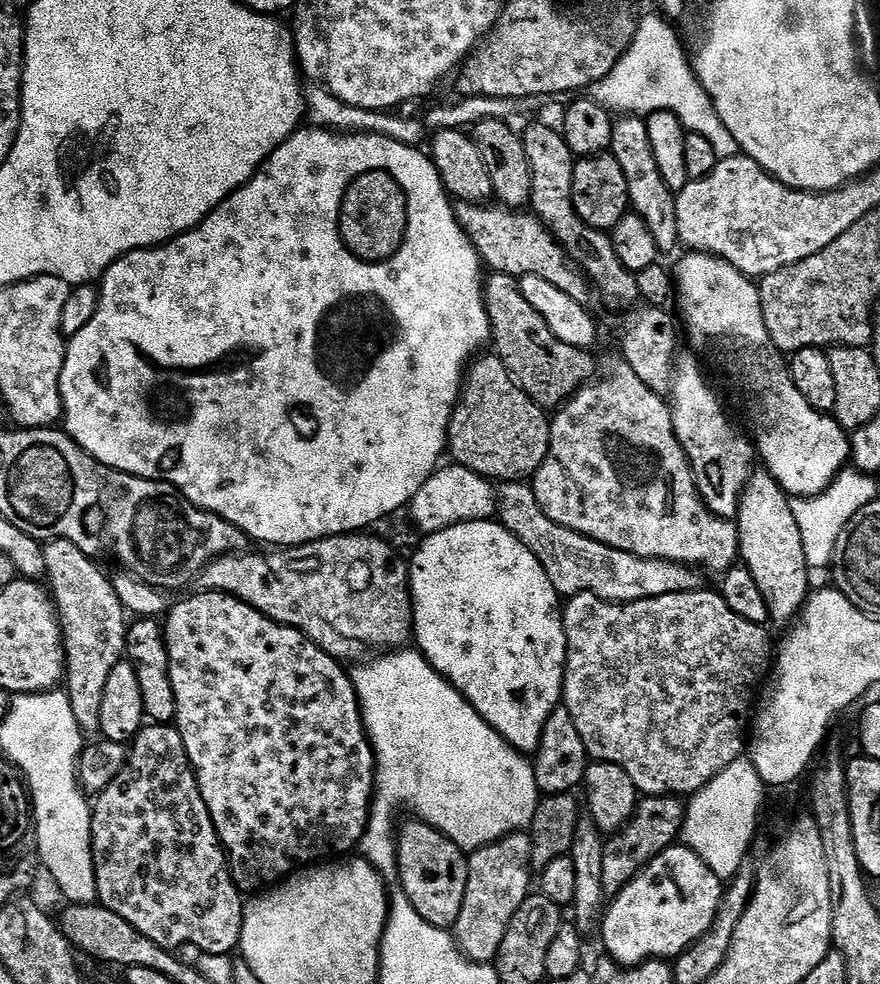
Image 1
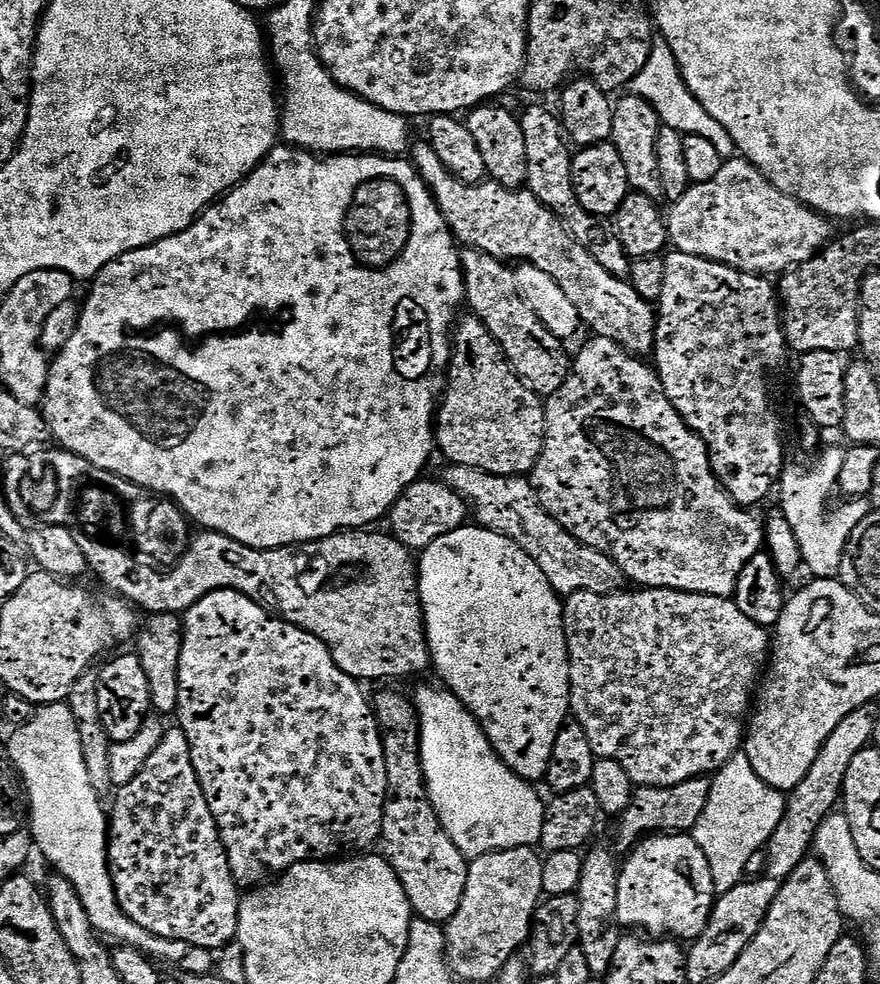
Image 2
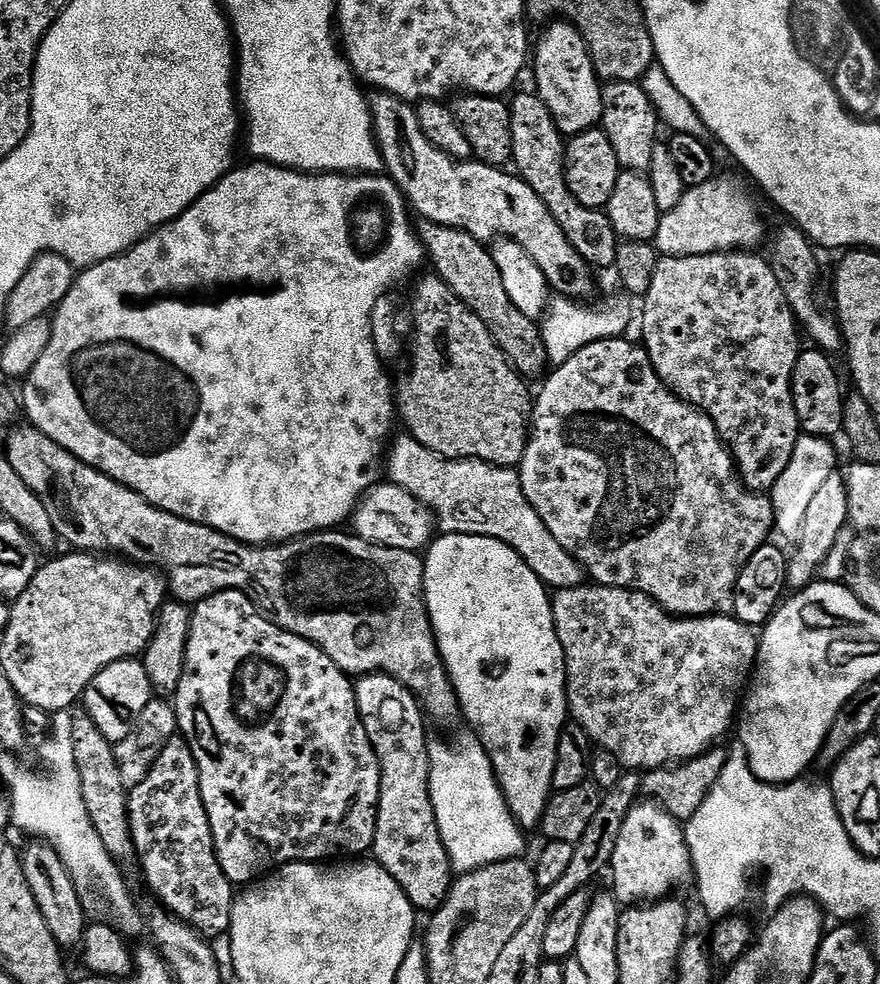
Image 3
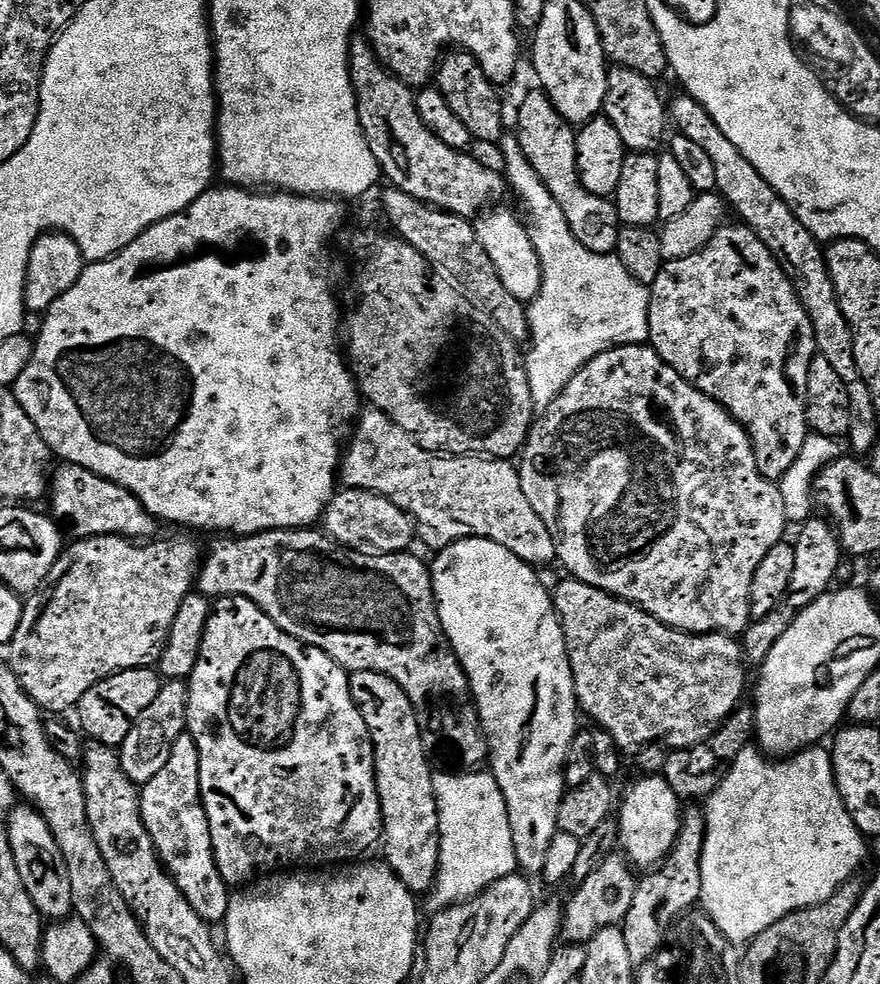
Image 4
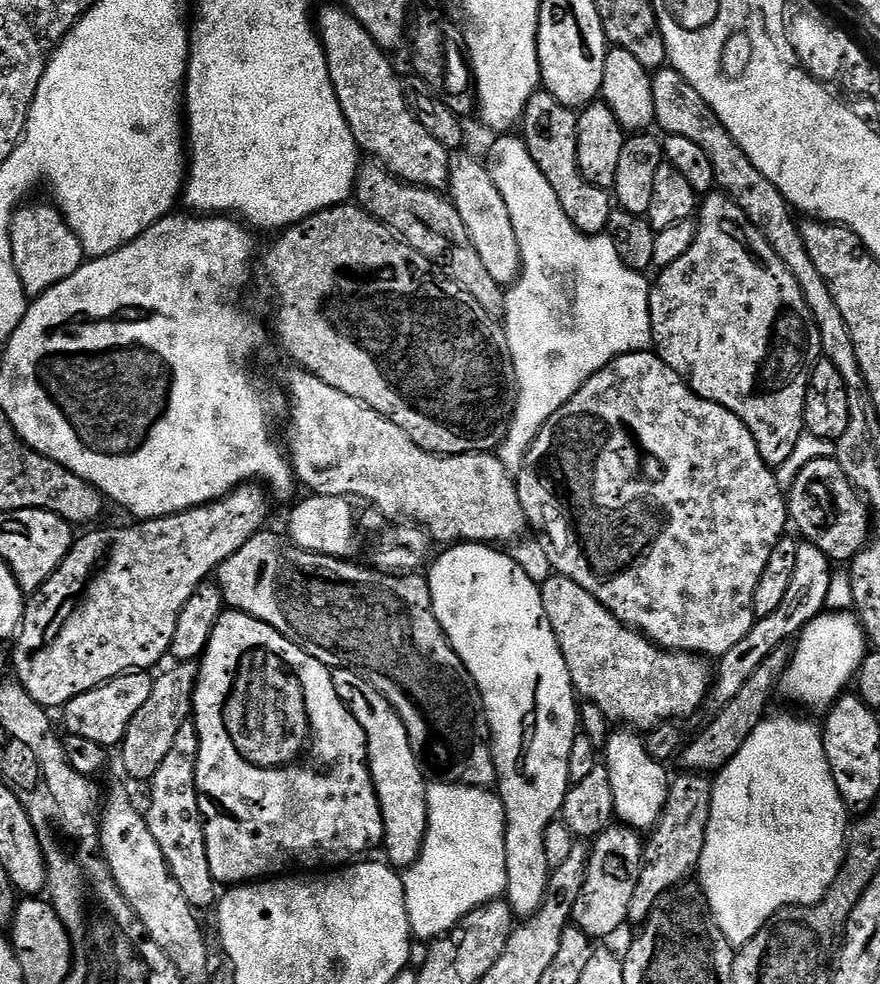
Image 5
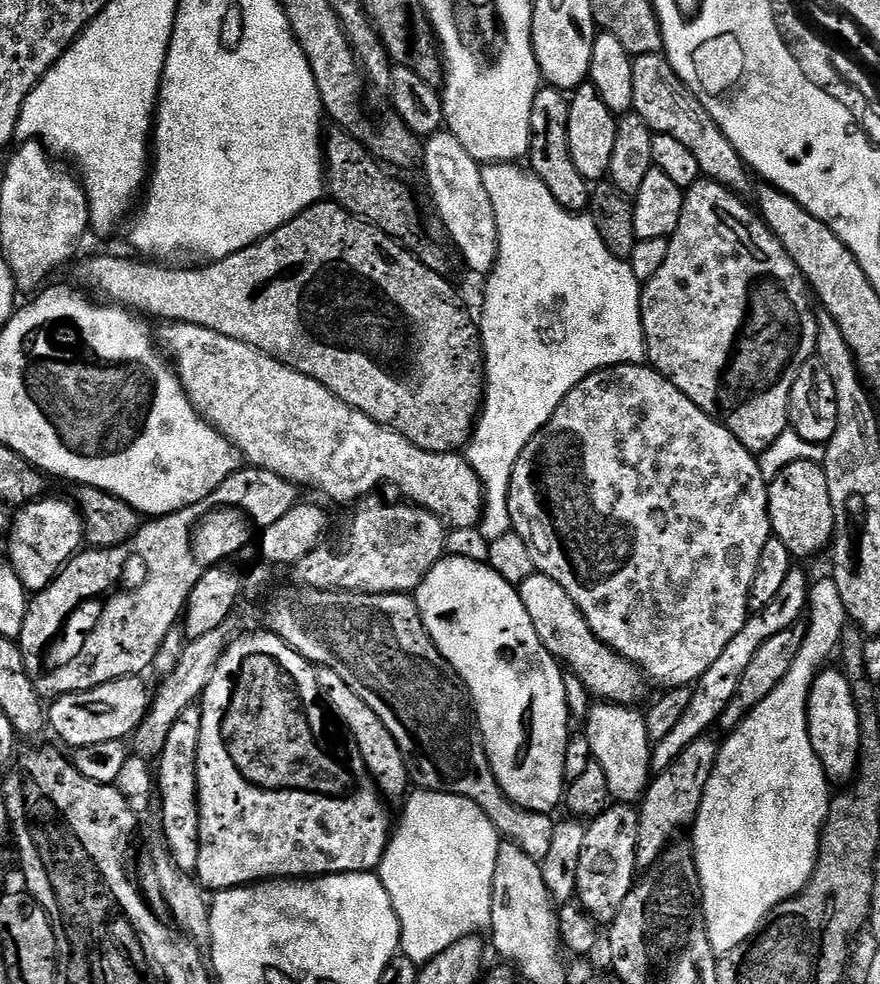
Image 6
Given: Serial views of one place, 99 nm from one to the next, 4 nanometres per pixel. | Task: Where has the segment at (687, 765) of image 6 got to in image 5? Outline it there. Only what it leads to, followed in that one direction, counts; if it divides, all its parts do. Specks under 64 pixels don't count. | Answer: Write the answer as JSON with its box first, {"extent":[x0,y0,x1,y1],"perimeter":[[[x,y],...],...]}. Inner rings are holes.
{"extent":[628,774,713,925],"perimeter":[[[683,774],[671,781],[668,786],[666,806],[660,821],[651,829],[644,844],[644,863],[640,865],[638,886],[634,886],[634,898],[630,898],[628,924],[643,925],[649,913],[662,897],[687,881],[699,865],[700,855],[706,846],[706,830],[710,822],[713,781],[704,774]]]}

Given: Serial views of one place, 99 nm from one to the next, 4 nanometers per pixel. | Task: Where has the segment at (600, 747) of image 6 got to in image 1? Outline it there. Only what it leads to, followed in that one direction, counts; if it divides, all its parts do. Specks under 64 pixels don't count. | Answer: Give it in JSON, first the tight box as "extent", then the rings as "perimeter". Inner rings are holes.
{"extent":[602,846,722,968],"perimeter":[[[671,846],[645,864],[607,905],[602,916],[605,953],[626,968],[648,960],[671,961],[710,930],[721,895],[722,882],[698,854]]]}

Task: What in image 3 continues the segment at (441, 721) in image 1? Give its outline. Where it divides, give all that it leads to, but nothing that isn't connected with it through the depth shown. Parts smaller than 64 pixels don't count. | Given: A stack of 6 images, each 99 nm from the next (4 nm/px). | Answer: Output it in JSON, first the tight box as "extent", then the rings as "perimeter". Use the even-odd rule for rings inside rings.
{"extent":[428,744,525,874],"perimeter":[[[448,744],[428,745],[428,791],[432,794],[432,809],[448,859],[460,874],[525,855],[525,833],[508,809],[491,764],[487,759],[479,759],[459,756]]]}

